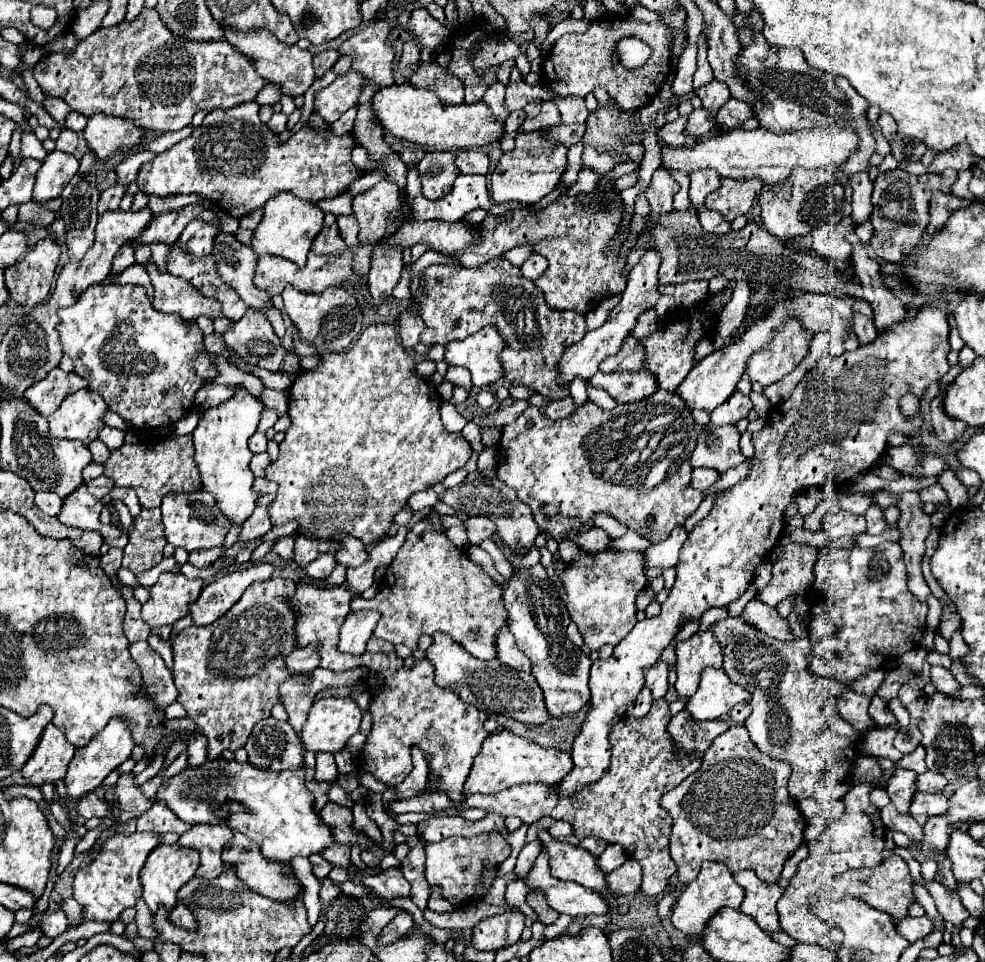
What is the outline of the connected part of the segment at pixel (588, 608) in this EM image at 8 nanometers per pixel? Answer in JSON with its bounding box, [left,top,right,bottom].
[560,552,646,650]

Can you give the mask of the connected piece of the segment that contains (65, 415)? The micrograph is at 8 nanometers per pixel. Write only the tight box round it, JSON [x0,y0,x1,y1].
[48,390,108,446]

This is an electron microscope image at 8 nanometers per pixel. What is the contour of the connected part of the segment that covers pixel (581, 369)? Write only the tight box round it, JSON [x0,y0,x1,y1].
[560,248,662,384]

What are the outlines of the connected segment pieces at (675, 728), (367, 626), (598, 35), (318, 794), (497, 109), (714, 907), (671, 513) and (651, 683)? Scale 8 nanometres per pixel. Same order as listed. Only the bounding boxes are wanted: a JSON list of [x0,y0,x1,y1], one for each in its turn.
[[668,710,730,758],[338,612,378,656],[542,16,672,110],[306,780,330,810],[484,82,510,122],[672,862,744,934],[496,390,704,544],[646,662,668,698]]

